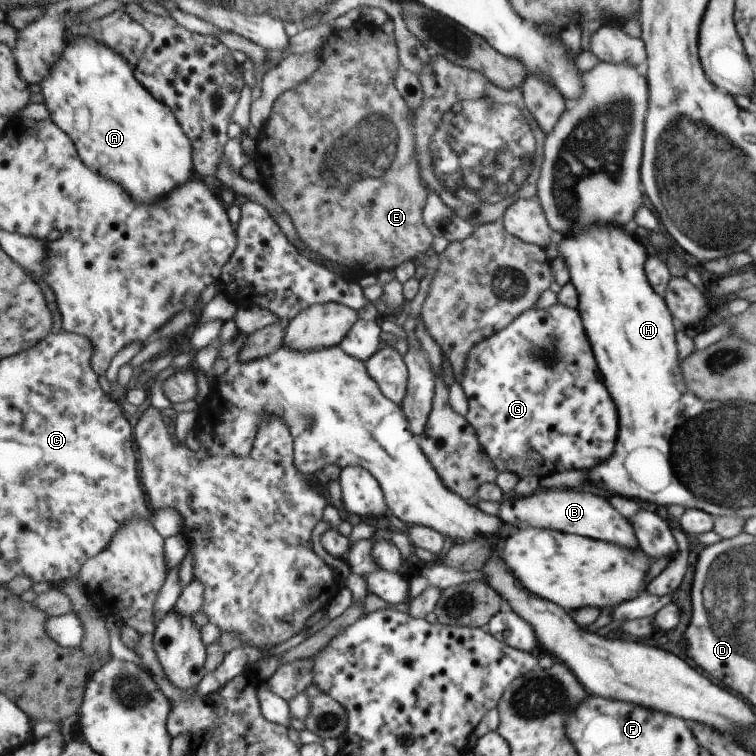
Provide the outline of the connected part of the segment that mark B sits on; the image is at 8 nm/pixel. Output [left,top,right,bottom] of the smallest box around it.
[499,489,641,551]

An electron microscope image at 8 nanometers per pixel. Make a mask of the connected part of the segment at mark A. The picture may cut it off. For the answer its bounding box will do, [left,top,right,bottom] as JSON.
[40,37,193,203]

